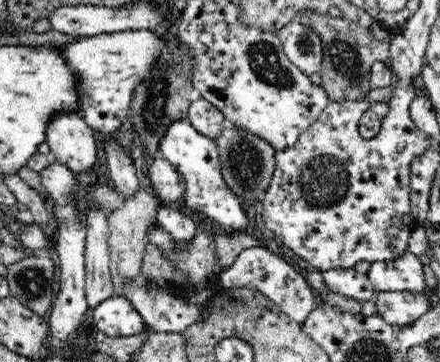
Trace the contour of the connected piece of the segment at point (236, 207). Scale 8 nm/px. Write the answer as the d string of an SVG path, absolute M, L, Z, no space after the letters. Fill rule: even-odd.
M188 118L178 119L171 123L159 142L158 156L164 161L171 162L172 169L187 182L187 189L183 191L179 206L185 212L199 211L209 219L221 224L224 231L231 233L245 233L248 227L249 217L245 207L233 193L224 185L223 176L220 173L219 148L214 139L201 135Z

